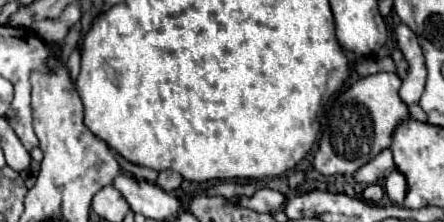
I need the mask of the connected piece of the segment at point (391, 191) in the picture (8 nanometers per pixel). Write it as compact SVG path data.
M398 171L390 173L388 179L384 181L384 191L394 205L402 205L404 197L406 197L406 179L402 177L402 173L398 173Z

